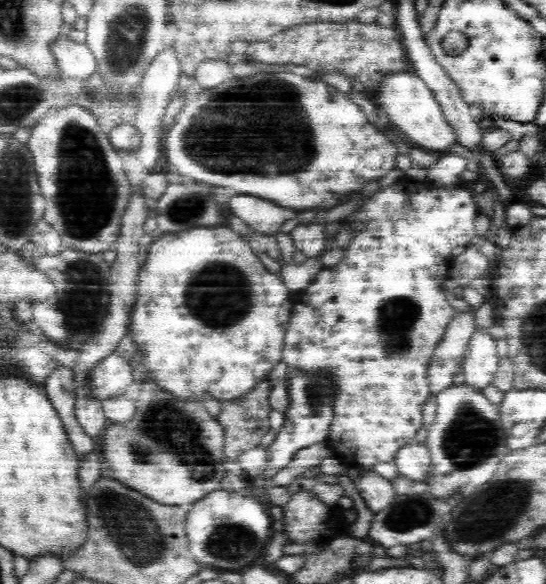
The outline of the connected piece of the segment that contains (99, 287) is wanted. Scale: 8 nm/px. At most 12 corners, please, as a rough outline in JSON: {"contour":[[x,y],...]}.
{"contour":[[72,249],[40,256],[56,294],[31,304],[59,348],[82,349],[108,314],[111,264]]}

